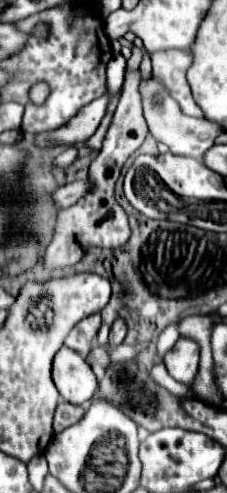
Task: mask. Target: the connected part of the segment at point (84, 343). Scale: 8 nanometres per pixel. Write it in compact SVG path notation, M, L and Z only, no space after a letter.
M94 313L92 317L86 317L84 321L80 321L72 333L66 339L66 347L78 351L78 353L88 353L94 347L94 339L98 335L100 329L100 313Z

